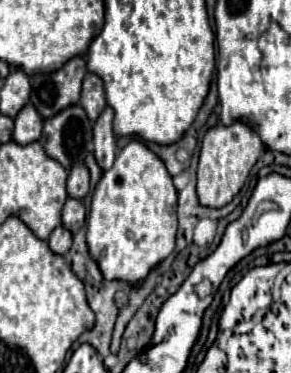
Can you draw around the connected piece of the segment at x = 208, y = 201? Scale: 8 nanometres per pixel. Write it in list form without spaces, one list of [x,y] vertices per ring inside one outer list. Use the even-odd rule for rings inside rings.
[[[240,121],[232,123],[230,127],[216,125],[208,129],[208,133],[202,139],[200,163],[198,163],[198,183],[196,183],[198,201],[204,207],[214,207],[214,209],[228,205],[234,199],[234,195],[242,189],[250,169],[256,165],[256,161],[264,151],[266,147],[262,139],[248,125]]]

